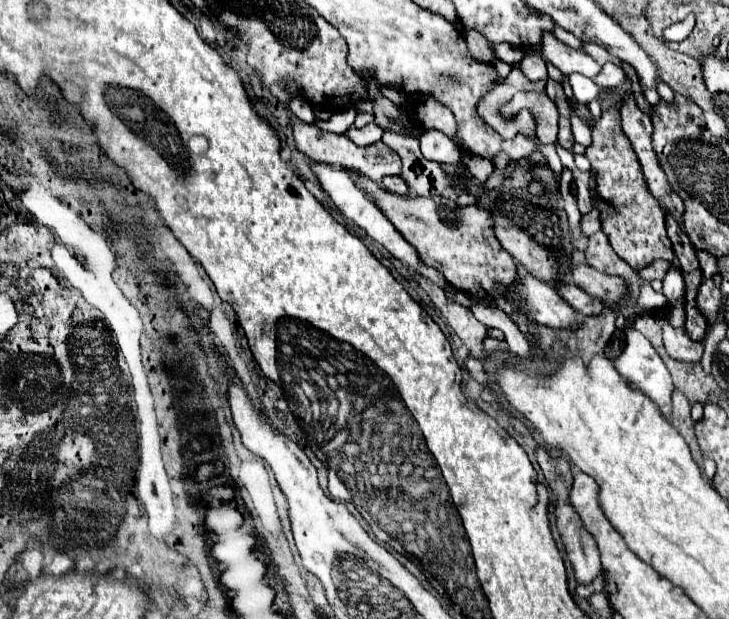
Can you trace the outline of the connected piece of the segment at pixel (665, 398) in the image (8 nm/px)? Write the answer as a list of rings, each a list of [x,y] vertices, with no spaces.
[[[627,329],[625,335],[627,335],[627,337],[625,337],[627,345],[625,345],[623,353],[615,359],[615,369],[617,369],[617,373],[619,373],[621,377],[629,377],[629,383],[631,383],[635,389],[639,389],[643,395],[647,395],[655,405],[659,405],[661,413],[663,413],[665,417],[669,417],[669,415],[671,415],[673,383],[671,383],[671,375],[669,375],[663,359],[657,355],[657,351],[653,349],[651,341],[649,341],[645,335],[641,335],[639,331]]]

